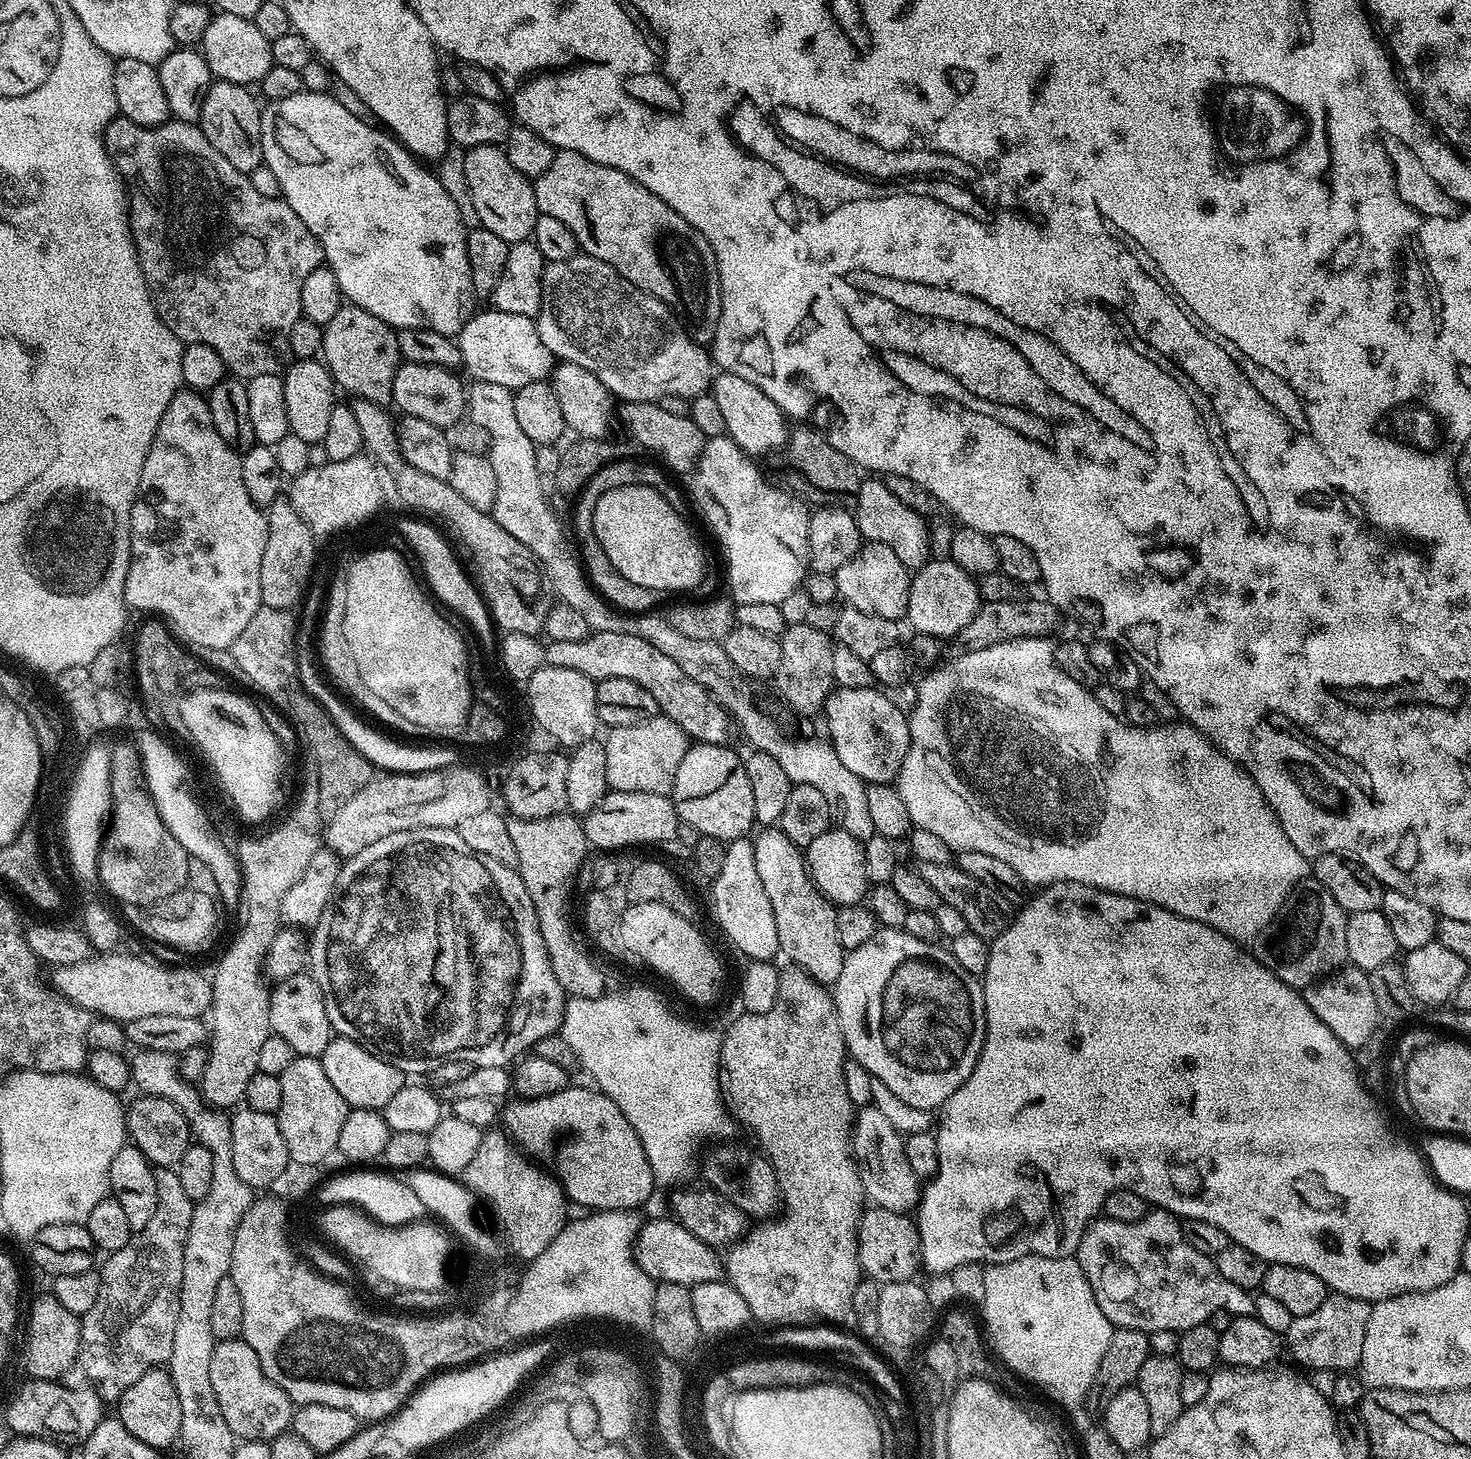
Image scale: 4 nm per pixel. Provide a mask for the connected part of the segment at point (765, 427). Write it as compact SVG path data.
M720 372L710 385L710 395L718 402L718 410L726 422L726 435L743 452L753 458L761 458L775 448L783 449L789 442L790 424L778 405L754 382L738 378L738 374Z

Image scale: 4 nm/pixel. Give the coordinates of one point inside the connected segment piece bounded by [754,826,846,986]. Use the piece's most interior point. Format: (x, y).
(807, 924)

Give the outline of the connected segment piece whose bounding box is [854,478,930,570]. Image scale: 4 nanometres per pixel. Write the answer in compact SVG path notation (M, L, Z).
M868 479L861 483L860 489L854 495L854 501L856 501L854 515L861 537L873 544L890 546L890 550L894 550L895 556L901 560L902 566L906 566L910 570L921 568L930 559L928 520L914 510L910 510L910 506L898 502L898 498L894 498L894 494L890 494L890 490L886 490L883 479Z

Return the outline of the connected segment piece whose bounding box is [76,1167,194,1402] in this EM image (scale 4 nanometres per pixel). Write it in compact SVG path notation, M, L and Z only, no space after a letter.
M175 1167L155 1169L158 1186L158 1206L150 1222L141 1232L133 1234L130 1242L122 1250L107 1253L104 1268L99 1269L100 1289L94 1306L82 1317L80 1326L80 1353L76 1359L76 1368L85 1376L87 1383L95 1387L100 1399L116 1402L123 1392L130 1390L142 1374L152 1368L167 1365L174 1350L174 1326L178 1326L180 1313L180 1287L182 1286L182 1266L184 1265L184 1247L186 1234L190 1234L194 1201L189 1198L178 1183Z

